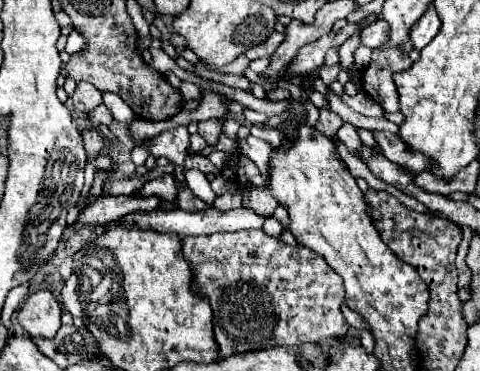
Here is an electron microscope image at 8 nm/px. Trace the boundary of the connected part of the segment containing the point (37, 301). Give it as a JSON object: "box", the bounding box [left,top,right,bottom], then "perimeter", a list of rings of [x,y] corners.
{"box":[18,290,60,336],"perimeter":[[[48,290],[34,292],[20,306],[18,322],[30,336],[56,336],[60,328],[60,304]]]}

